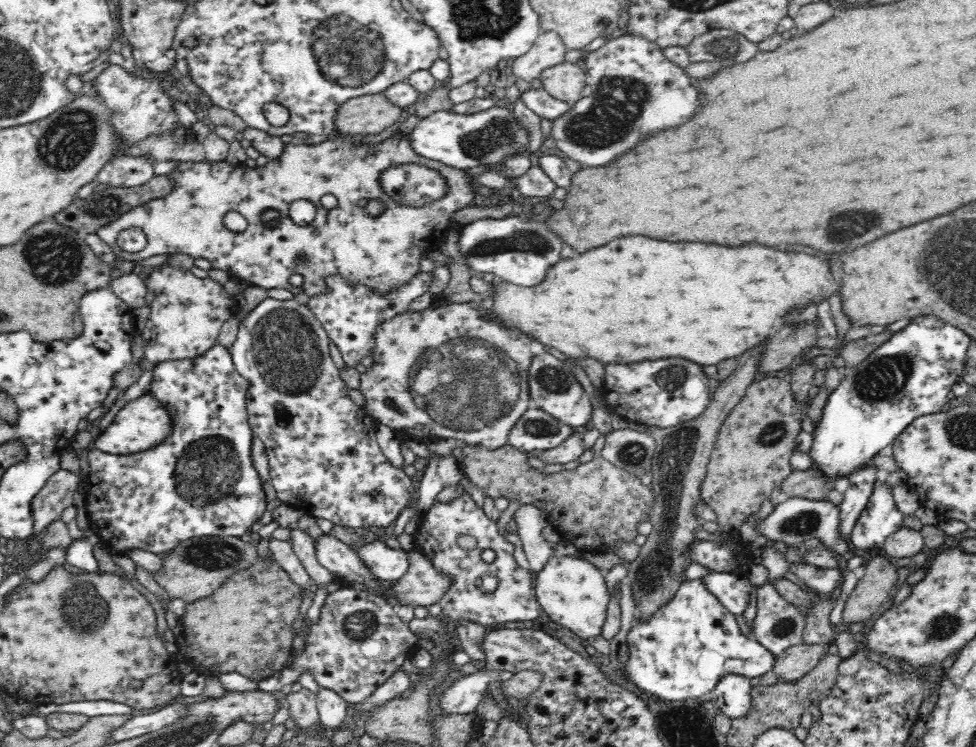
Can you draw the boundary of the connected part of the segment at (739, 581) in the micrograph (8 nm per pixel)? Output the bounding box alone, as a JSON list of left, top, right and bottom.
[701,572,753,614]

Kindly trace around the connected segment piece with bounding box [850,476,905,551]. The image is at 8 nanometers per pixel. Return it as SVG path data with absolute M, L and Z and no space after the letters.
M883 476L875 483L873 494L867 501L867 505L863 508L854 530L850 534L850 541L853 548L861 548L867 550L870 548L878 549L885 546L886 539L901 530L903 517L905 516L897 507L896 501L893 498L892 488L884 482Z

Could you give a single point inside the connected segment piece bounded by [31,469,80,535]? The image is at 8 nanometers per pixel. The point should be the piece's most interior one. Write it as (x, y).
(48, 505)

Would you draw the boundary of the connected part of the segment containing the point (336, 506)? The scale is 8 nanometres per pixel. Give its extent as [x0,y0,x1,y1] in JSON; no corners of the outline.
[229,297,414,528]

